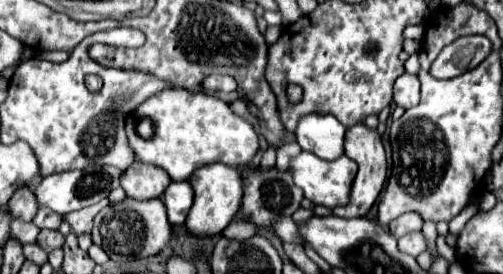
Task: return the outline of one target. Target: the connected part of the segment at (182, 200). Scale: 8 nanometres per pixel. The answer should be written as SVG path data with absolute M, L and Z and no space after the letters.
M173 181L163 195L163 203L167 207L169 223L183 225L191 205L193 205L193 189L191 189L189 181L179 181L179 183Z

